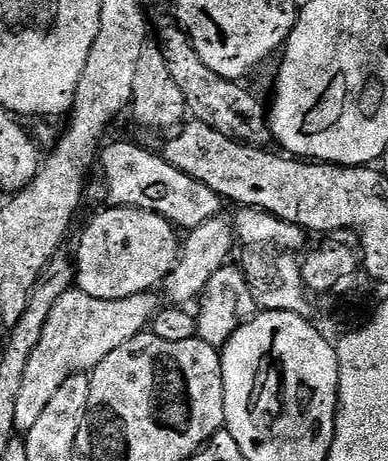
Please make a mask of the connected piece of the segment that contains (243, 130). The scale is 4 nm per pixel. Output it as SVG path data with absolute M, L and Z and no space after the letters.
M178 22L161 24L157 42L169 65L173 81L177 81L177 89L181 89L185 97L188 112L198 122L209 125L217 129L217 133L225 133L225 137L236 139L238 143L244 143L249 147L267 149L272 146L269 111L265 103L262 103L253 92L246 91L242 87L242 82L213 73L213 69L209 69L209 65L205 65L205 61L197 57L197 49L193 49L190 37L184 33Z

